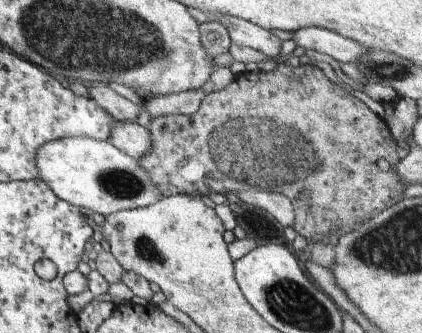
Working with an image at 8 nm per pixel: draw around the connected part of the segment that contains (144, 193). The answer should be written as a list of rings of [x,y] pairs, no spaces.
[[[88,137],[55,140],[40,147],[36,164],[38,179],[44,181],[60,200],[83,210],[93,219],[147,207],[156,204],[164,196],[137,160],[108,141]]]

